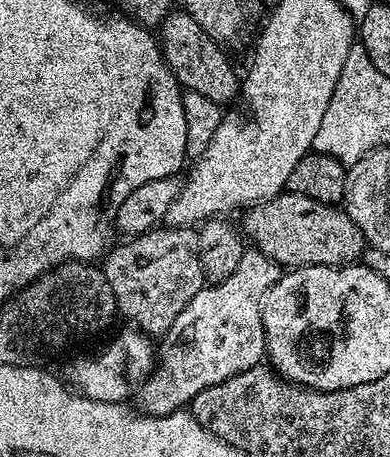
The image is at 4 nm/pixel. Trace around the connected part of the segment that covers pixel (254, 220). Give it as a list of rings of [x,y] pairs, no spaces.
[[[284,193],[248,206],[242,215],[242,234],[250,242],[252,239],[255,242],[252,244],[280,268],[313,265],[346,267],[362,260],[365,250],[363,234],[342,206],[313,201],[313,197]]]

